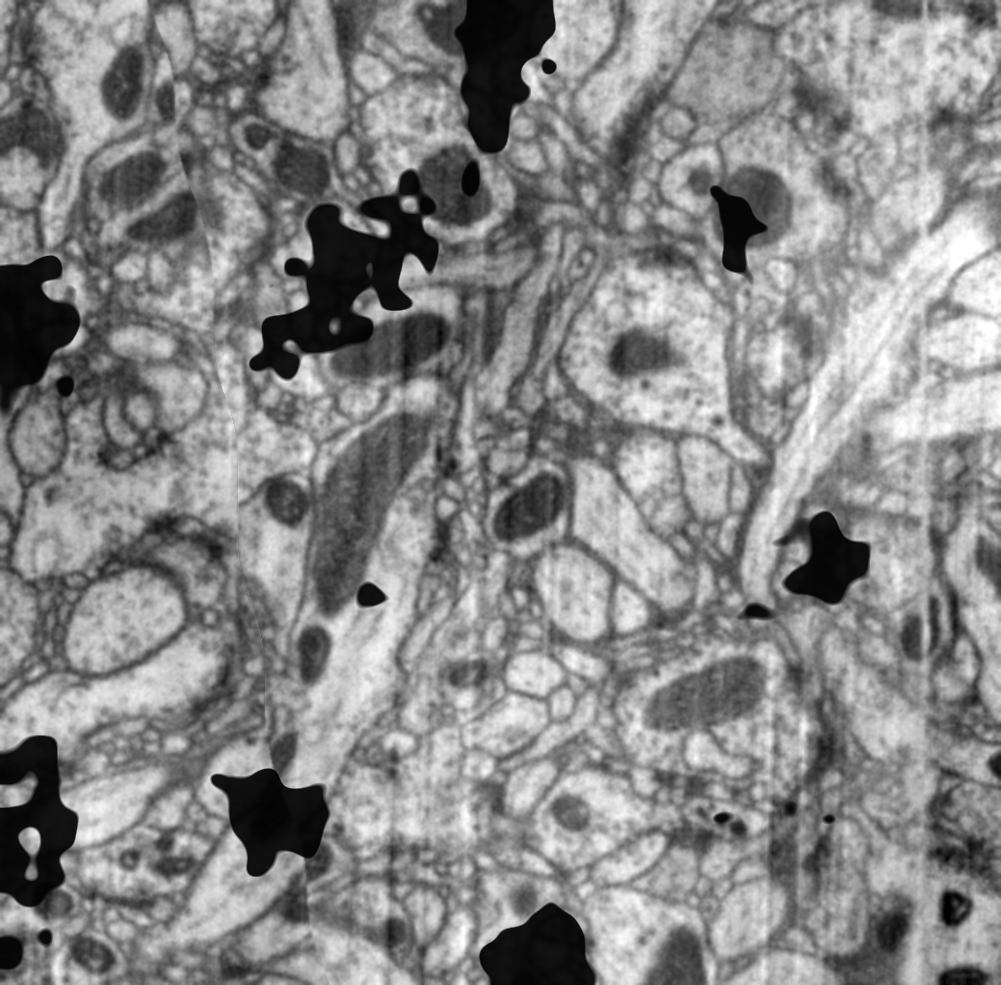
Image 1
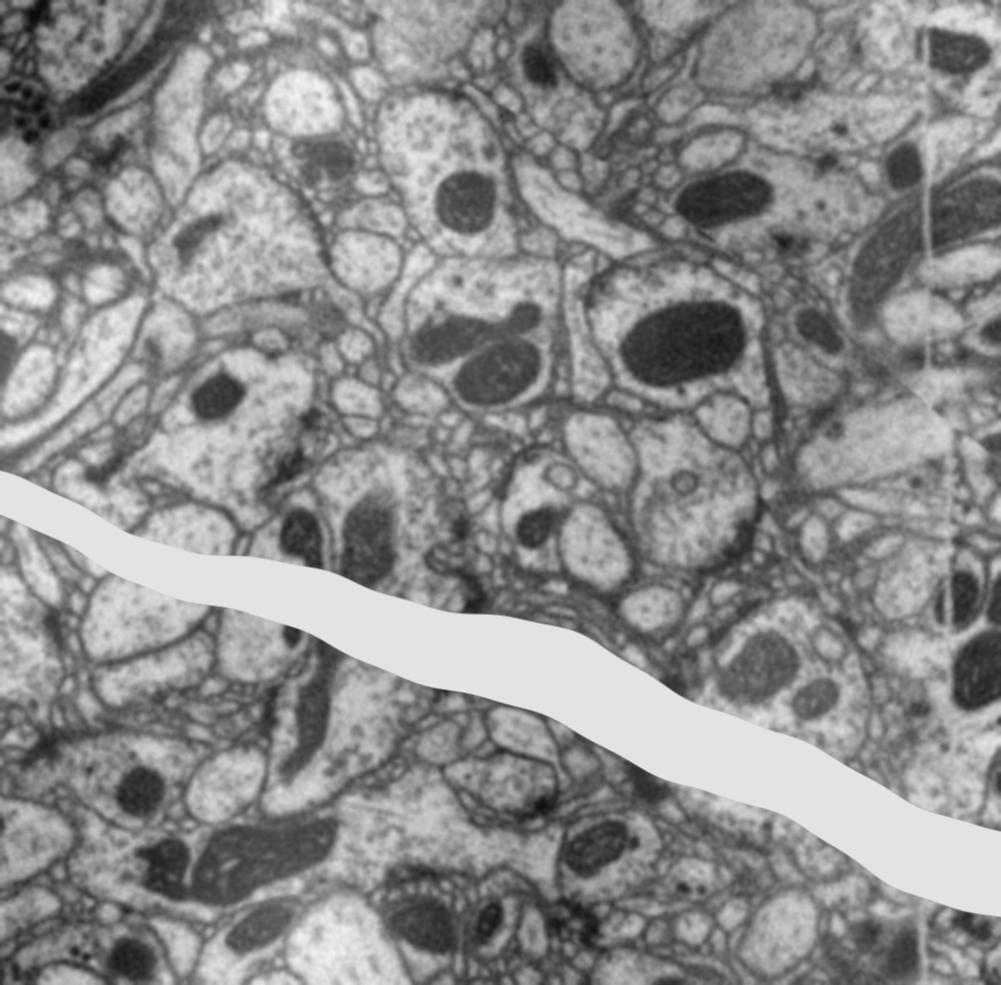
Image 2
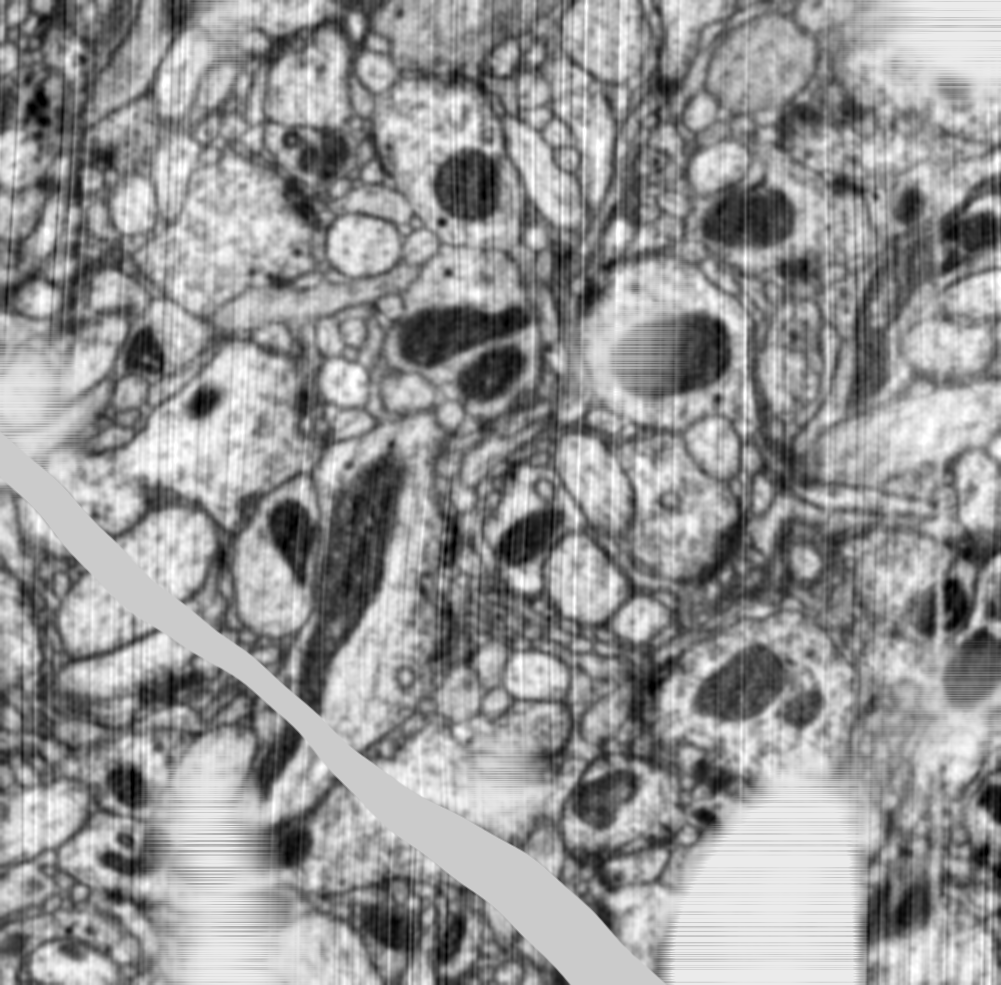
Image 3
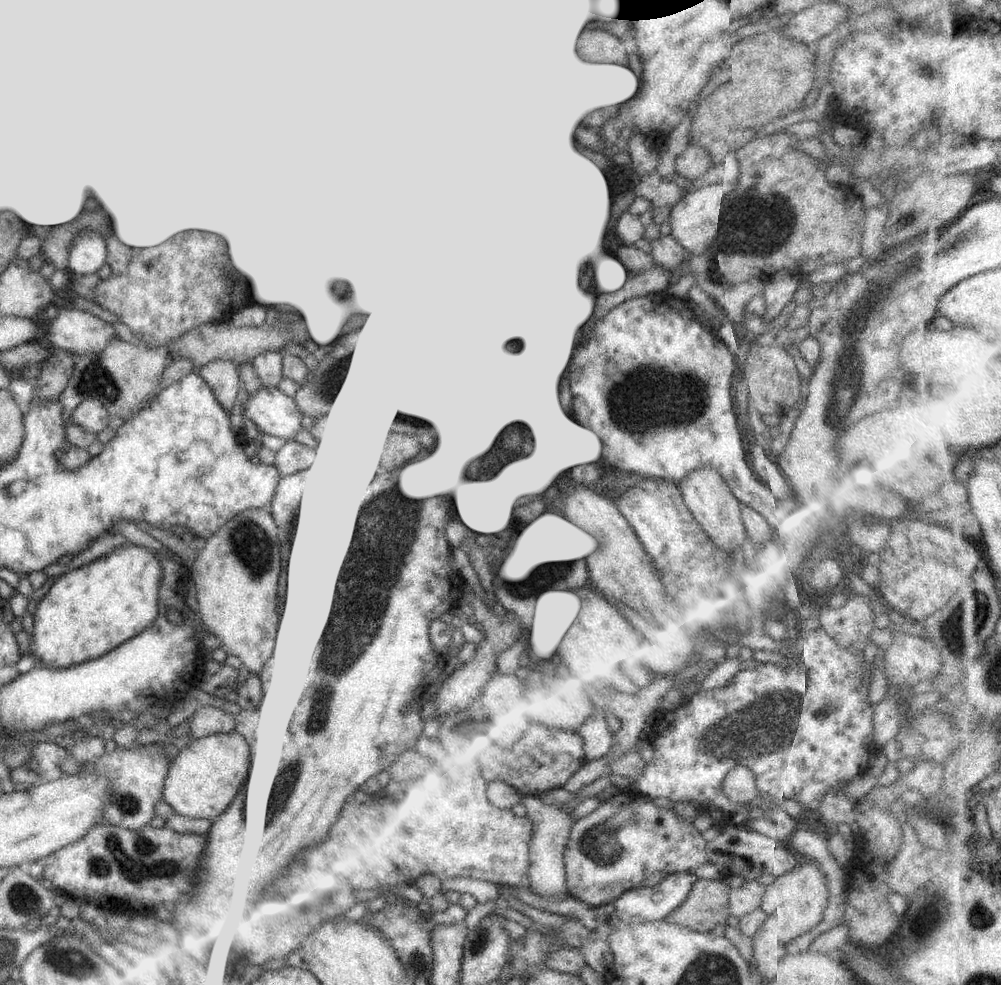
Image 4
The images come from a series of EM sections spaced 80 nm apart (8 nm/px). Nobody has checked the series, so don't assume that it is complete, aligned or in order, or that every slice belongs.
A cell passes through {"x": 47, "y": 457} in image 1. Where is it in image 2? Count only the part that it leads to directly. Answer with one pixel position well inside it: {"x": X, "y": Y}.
{"x": 32, "y": 378}

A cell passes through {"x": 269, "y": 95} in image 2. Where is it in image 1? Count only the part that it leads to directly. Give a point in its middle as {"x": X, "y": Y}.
{"x": 304, "y": 91}

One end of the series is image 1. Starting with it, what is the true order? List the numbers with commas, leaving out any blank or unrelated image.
1, 4, 3, 2

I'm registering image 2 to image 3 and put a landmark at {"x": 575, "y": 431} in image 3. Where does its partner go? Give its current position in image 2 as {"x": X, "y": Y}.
{"x": 586, "y": 416}

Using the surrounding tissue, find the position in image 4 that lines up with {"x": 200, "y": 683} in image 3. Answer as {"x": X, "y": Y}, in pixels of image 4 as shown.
{"x": 183, "y": 690}

